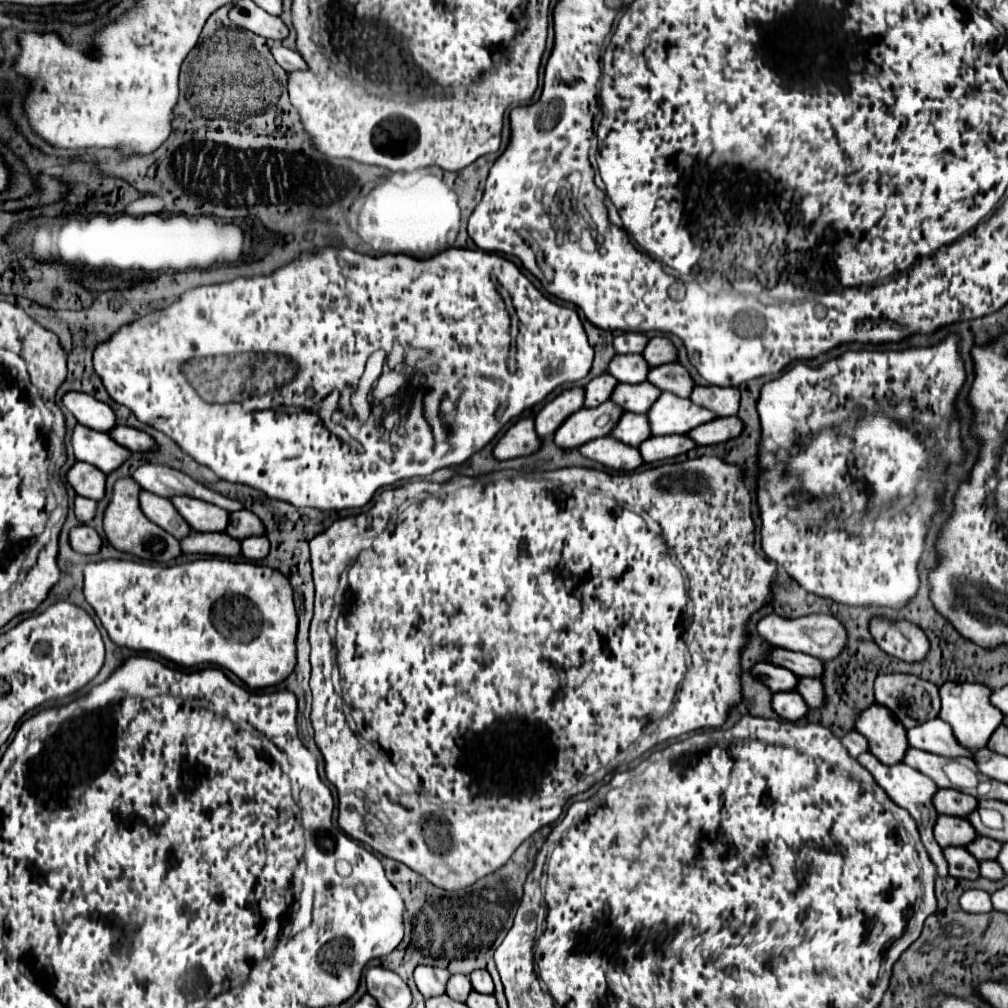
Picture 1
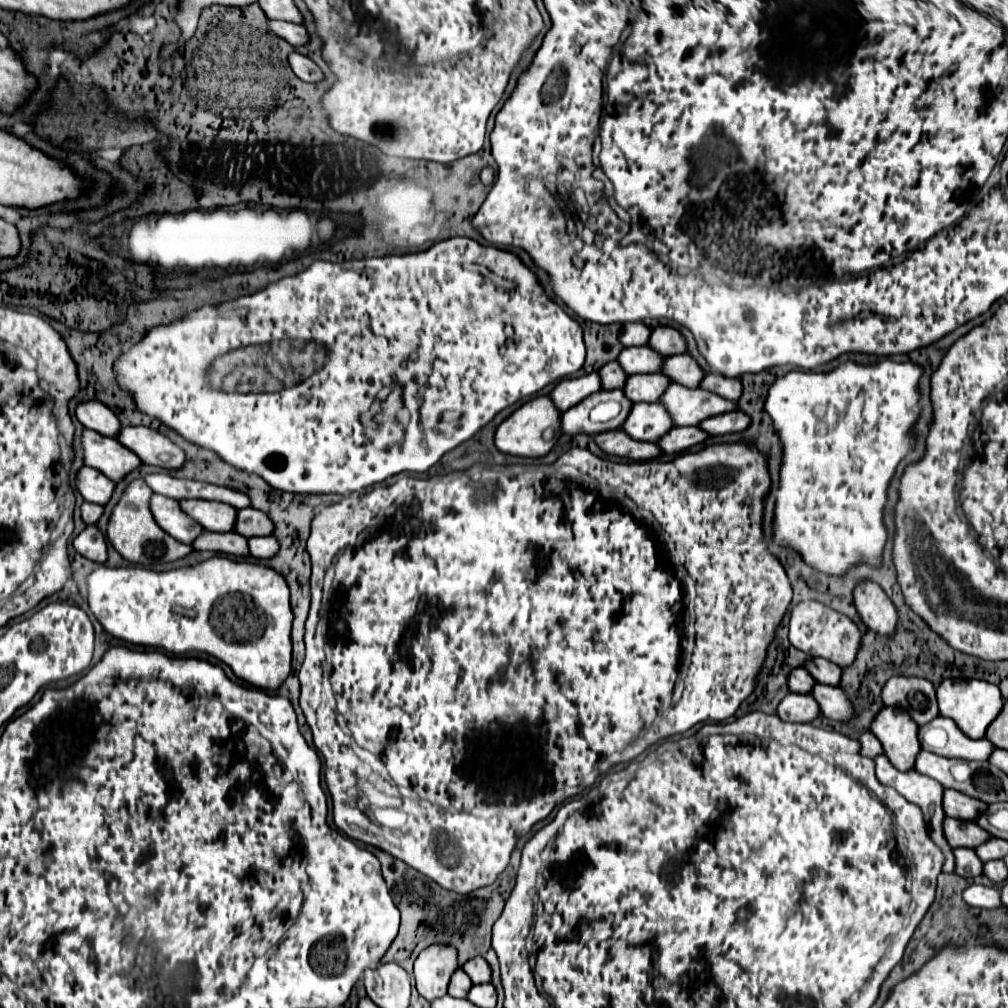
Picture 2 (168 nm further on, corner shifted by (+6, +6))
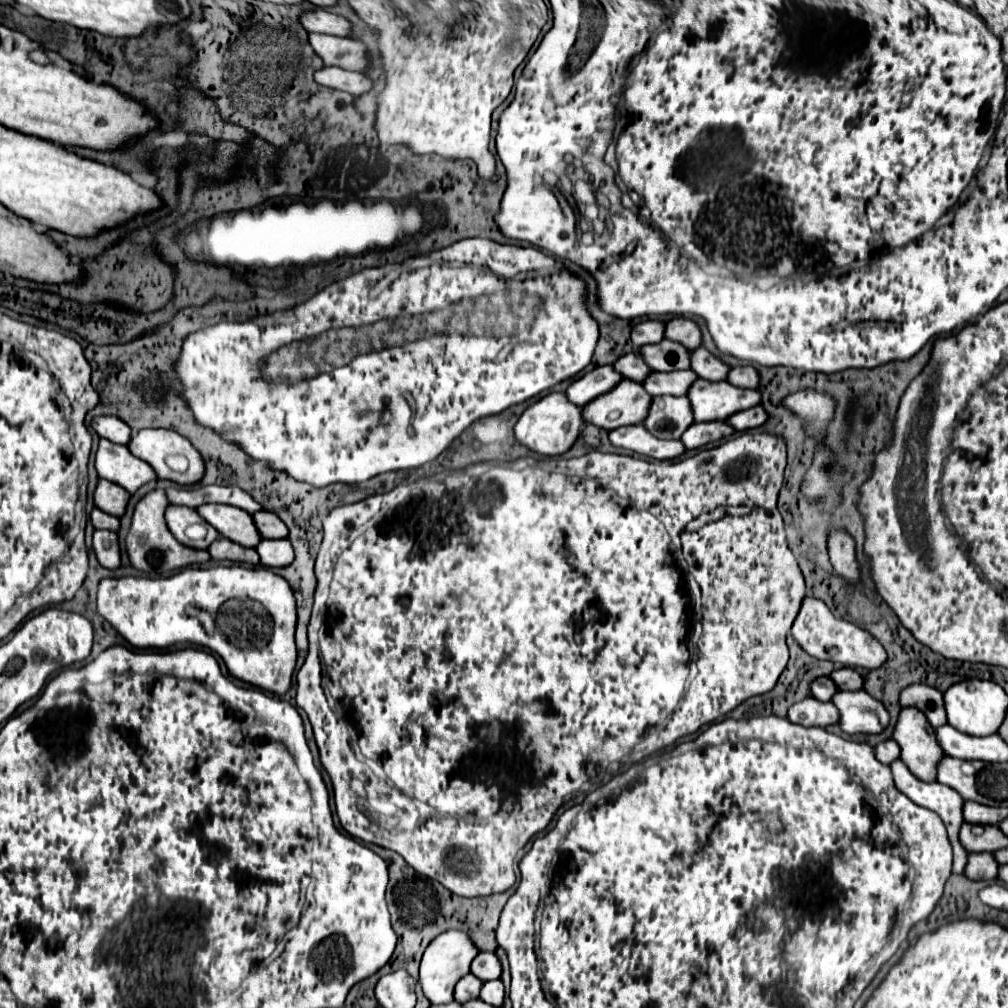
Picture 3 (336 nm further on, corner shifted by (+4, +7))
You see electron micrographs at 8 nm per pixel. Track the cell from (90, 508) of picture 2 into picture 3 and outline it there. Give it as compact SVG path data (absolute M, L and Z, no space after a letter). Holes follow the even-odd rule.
M93 508L91 512L91 522L95 528L107 528L107 530L119 530L119 518L99 510L99 508Z

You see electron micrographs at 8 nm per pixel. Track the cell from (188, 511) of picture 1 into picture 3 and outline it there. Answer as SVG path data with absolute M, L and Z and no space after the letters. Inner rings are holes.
M203 504L197 508L199 516L207 520L221 536L239 542L241 546L255 548L261 540L251 514L227 504Z

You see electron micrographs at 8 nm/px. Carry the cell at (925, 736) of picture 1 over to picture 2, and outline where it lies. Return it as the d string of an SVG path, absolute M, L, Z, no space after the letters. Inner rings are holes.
M935 717L929 725L919 727L919 741L925 751L937 753L941 757L957 757L965 761L987 761L995 751L995 745L987 739L969 739L955 721L947 717Z

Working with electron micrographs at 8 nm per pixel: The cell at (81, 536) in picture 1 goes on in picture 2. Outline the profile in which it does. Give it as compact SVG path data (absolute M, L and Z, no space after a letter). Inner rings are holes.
M89 525L85 527L85 531L81 531L75 541L73 541L73 547L87 559L95 561L95 563L105 563L107 561L107 543L105 543L105 537L103 533L95 527L95 525Z

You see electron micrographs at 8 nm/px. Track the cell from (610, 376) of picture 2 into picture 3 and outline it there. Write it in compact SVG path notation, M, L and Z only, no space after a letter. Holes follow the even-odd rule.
M635 352L621 356L621 358L613 364L613 368L615 368L615 372L619 372L623 378L629 378L629 380L635 380L635 382L643 382L645 376L651 372L651 370L647 368L647 364L645 364Z

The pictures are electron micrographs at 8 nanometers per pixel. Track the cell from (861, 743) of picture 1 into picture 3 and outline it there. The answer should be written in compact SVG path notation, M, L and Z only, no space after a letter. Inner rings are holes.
M895 740L879 742L879 744L875 746L875 756L877 756L879 762L891 764L895 758L899 758L899 746L895 744Z

